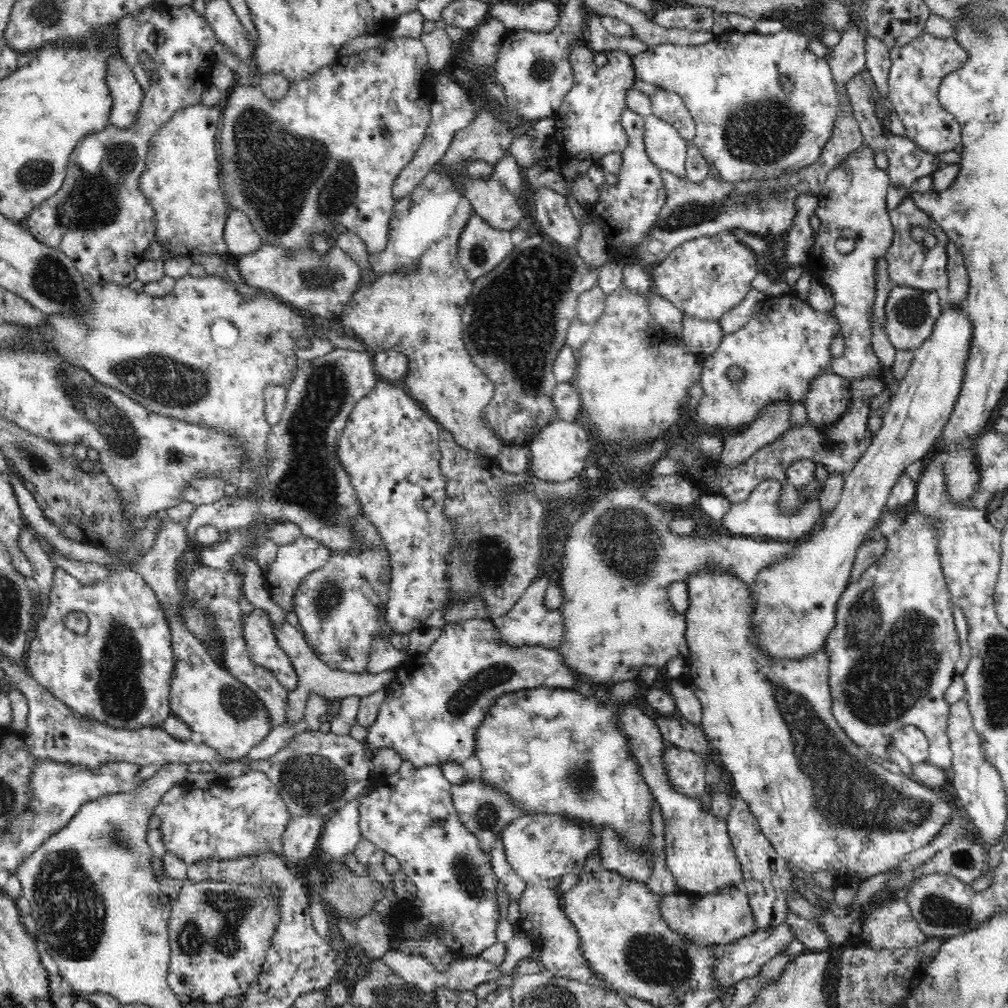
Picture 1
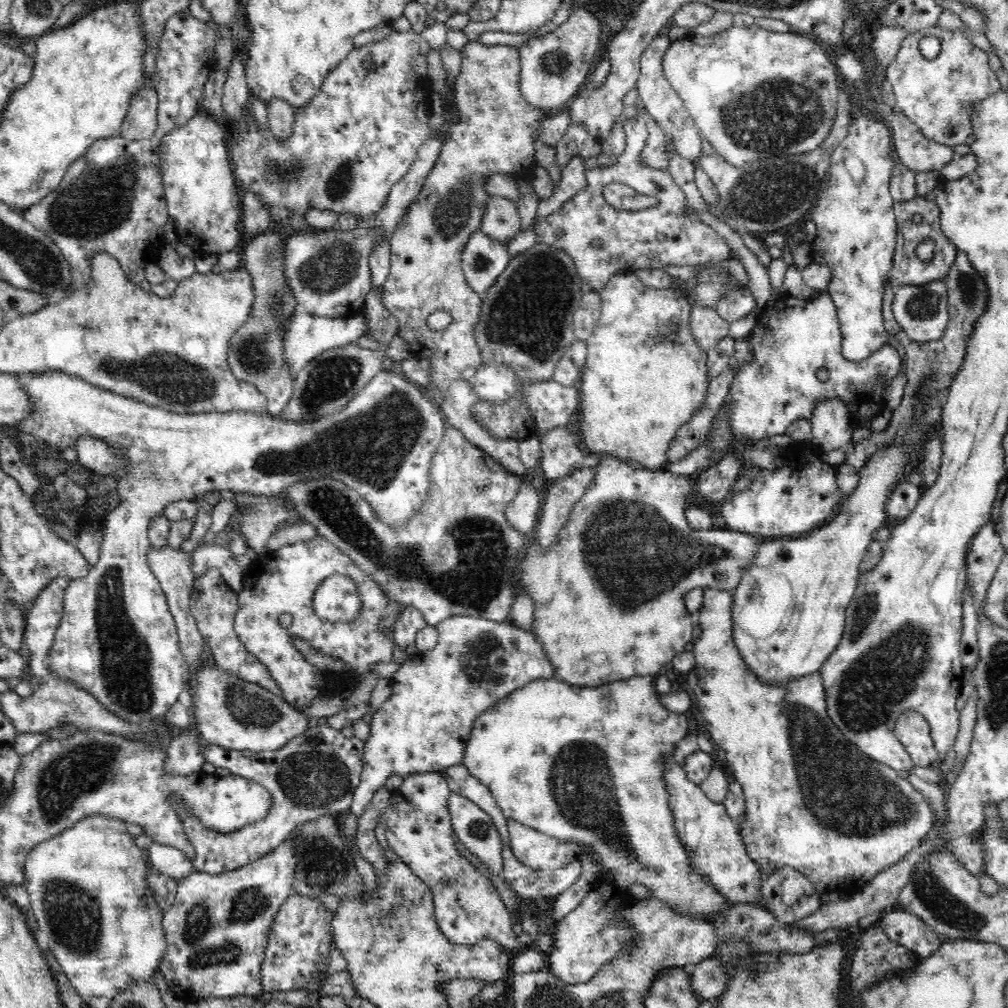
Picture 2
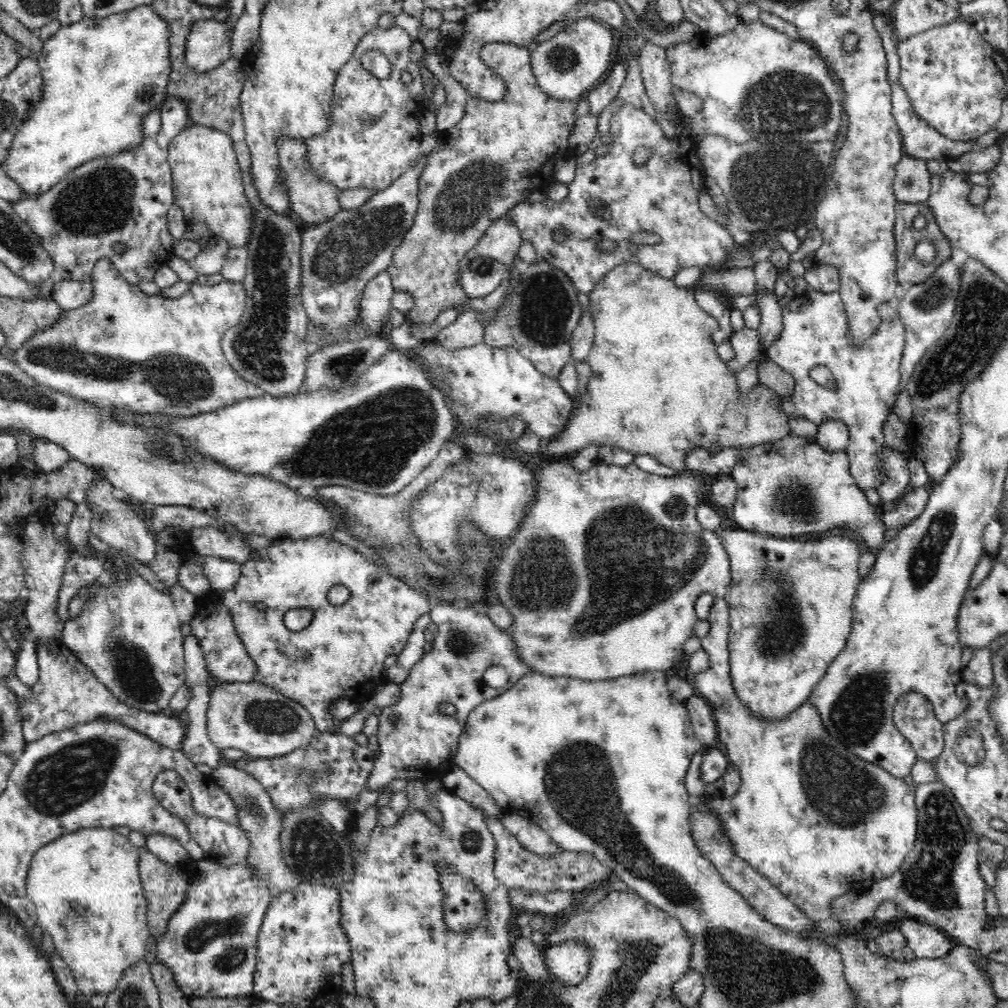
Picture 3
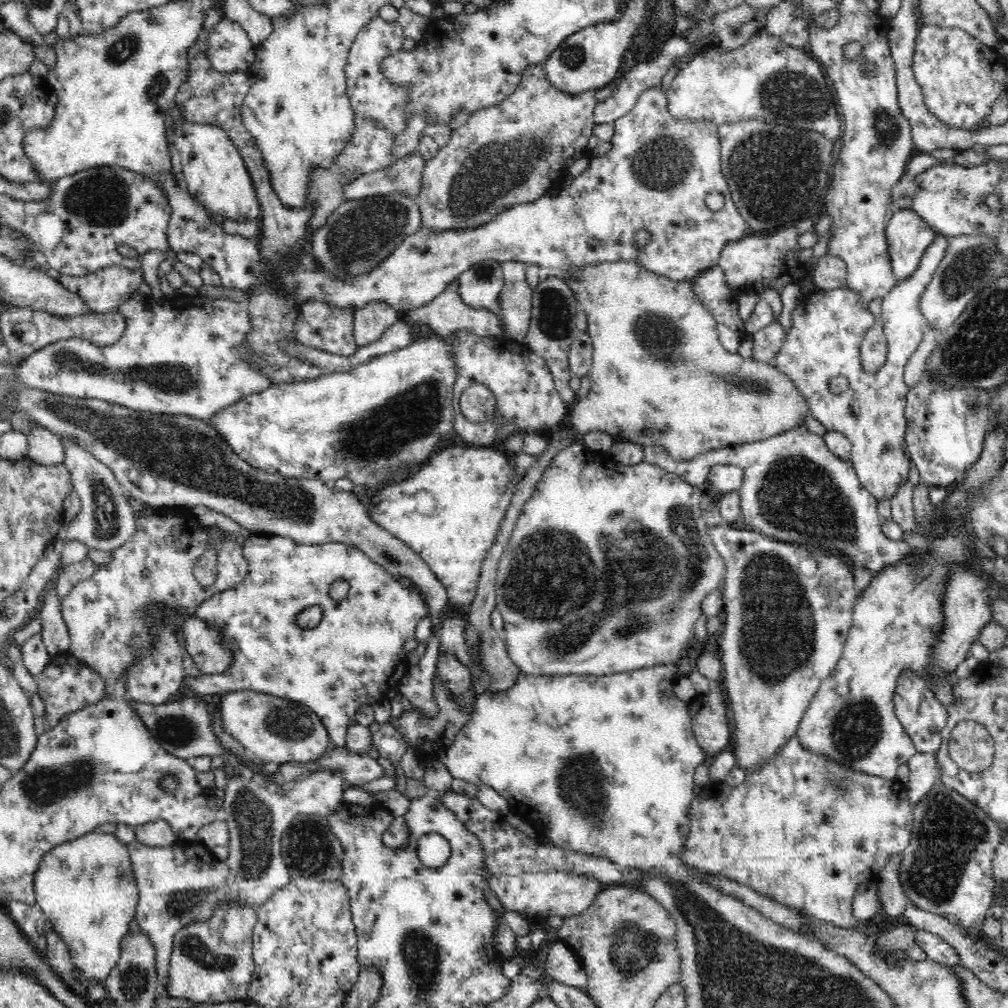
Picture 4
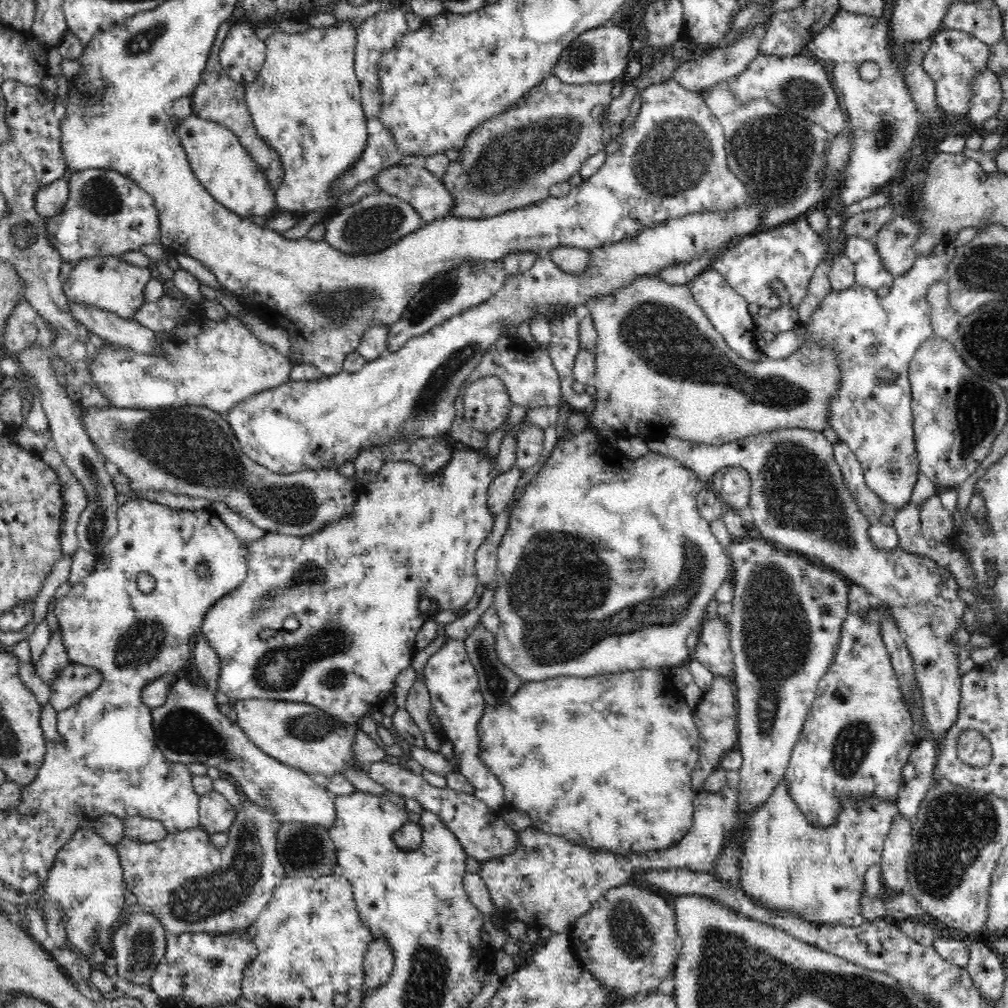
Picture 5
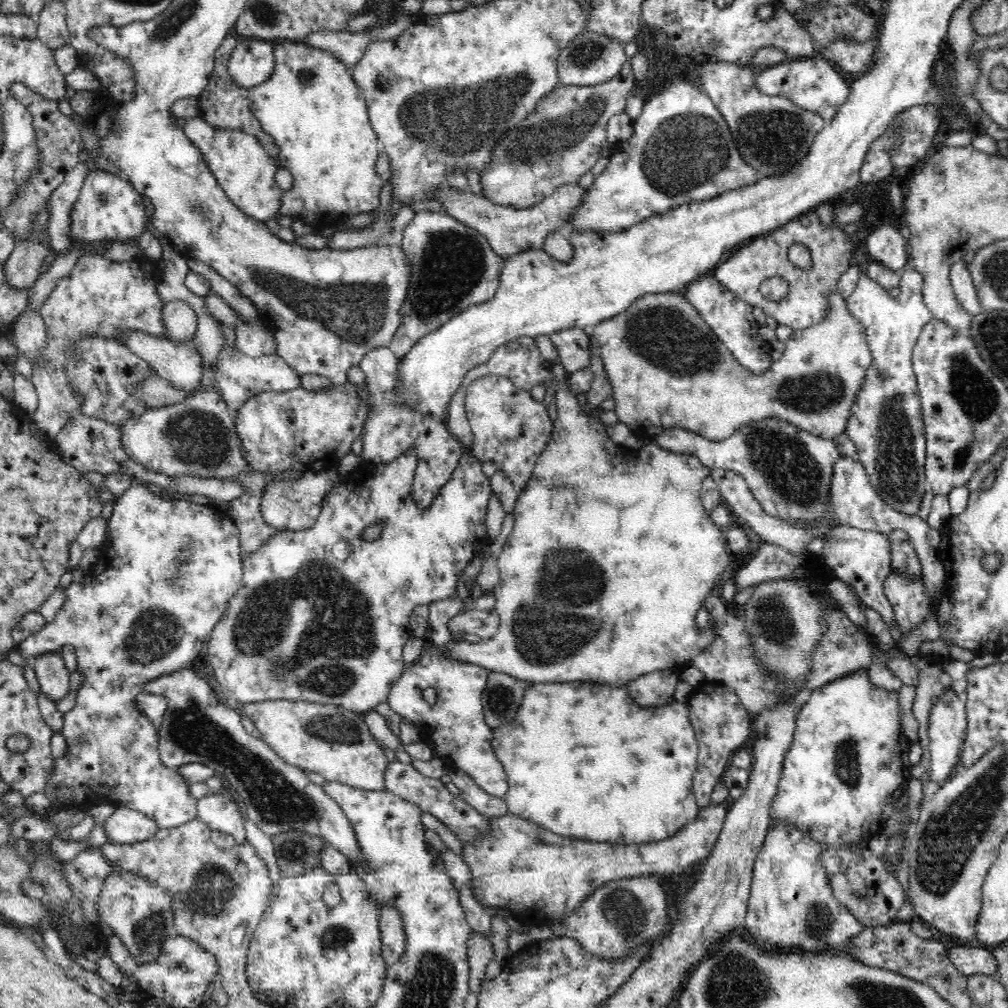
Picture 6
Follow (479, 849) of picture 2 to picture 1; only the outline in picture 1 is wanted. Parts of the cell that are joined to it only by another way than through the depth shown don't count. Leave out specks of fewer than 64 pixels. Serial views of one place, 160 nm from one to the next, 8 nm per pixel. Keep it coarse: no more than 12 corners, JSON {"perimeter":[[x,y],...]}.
{"perimeter":[[472,779],[452,784],[460,821],[484,853],[526,815],[504,791]]}

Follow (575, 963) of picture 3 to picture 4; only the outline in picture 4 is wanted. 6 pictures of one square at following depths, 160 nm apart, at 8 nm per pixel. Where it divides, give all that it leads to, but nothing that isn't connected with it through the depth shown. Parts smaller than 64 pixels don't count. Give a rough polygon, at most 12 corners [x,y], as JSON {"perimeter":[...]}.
{"perimeter":[[556,941],[546,954],[546,976],[584,988],[578,954]]}

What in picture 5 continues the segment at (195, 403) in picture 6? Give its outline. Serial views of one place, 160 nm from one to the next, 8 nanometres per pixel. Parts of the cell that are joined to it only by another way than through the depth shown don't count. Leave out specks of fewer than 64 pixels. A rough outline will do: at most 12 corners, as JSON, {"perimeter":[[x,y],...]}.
{"perimeter":[[203,406],[82,409],[150,489],[224,502],[295,539],[350,516],[337,470],[276,474]]}

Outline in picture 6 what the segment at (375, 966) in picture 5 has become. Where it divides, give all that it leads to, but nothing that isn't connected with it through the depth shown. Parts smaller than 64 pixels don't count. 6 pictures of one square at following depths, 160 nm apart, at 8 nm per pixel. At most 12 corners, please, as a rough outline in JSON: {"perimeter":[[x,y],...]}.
{"perimeter":[[384,904],[379,912],[382,958],[393,966],[404,954],[401,912]]}

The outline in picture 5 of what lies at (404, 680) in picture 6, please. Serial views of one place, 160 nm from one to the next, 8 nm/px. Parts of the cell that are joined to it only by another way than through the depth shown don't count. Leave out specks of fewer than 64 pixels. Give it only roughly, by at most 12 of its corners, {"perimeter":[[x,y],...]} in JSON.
{"perimeter":[[462,640],[438,649],[422,681],[459,771],[493,809],[503,786],[478,758],[487,706]]}

